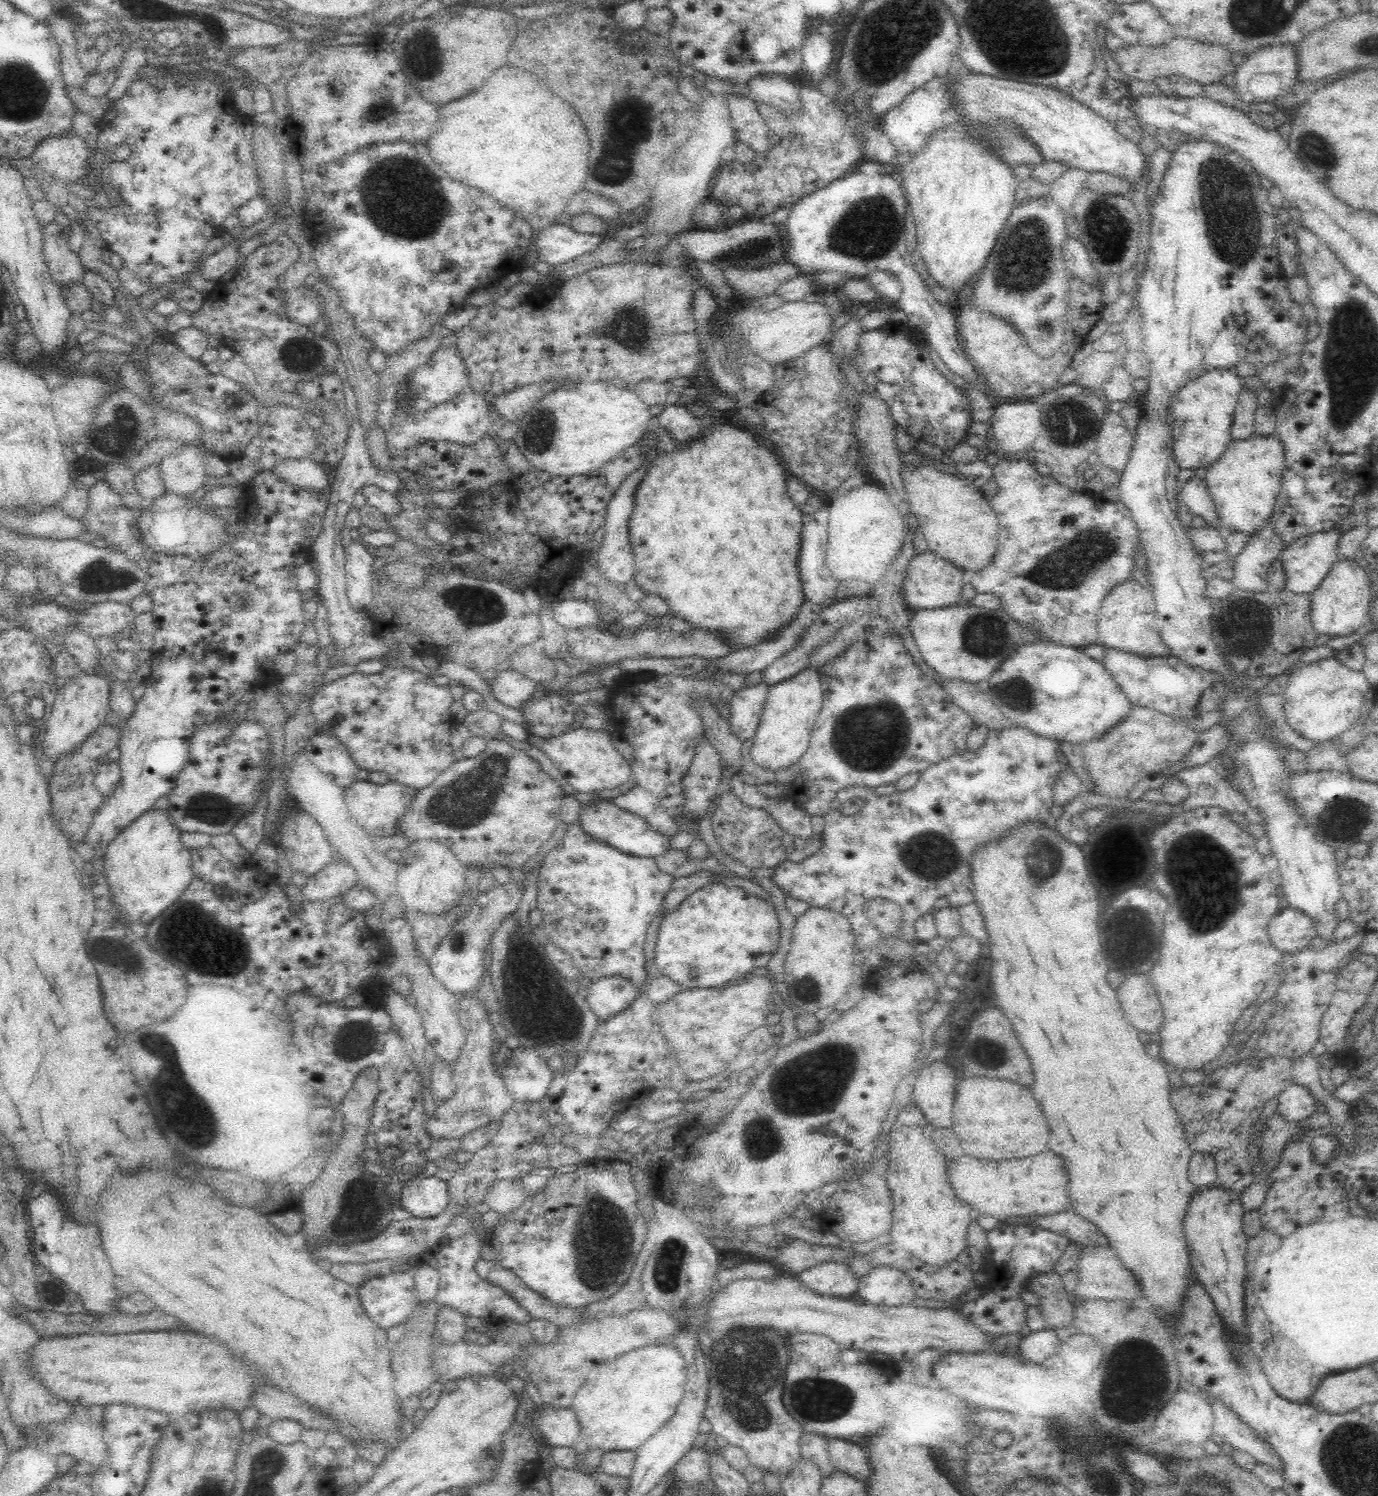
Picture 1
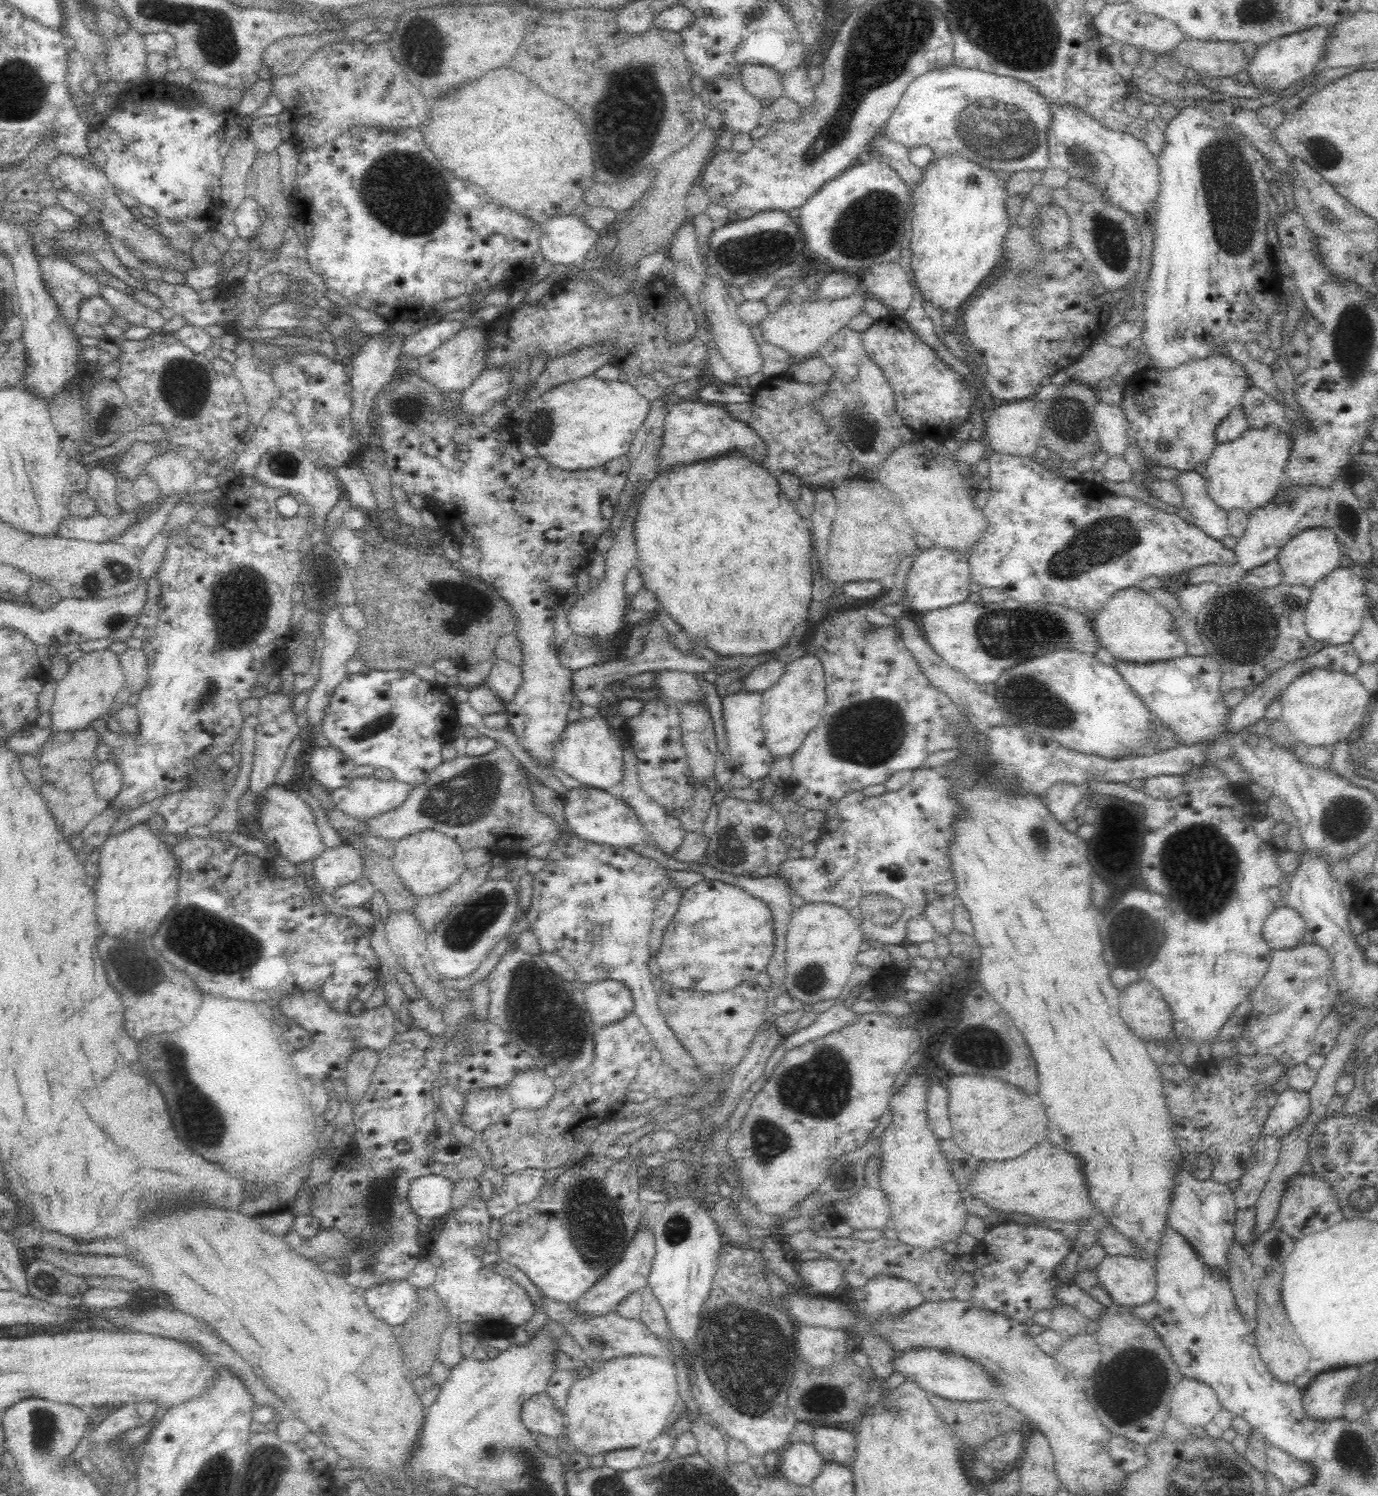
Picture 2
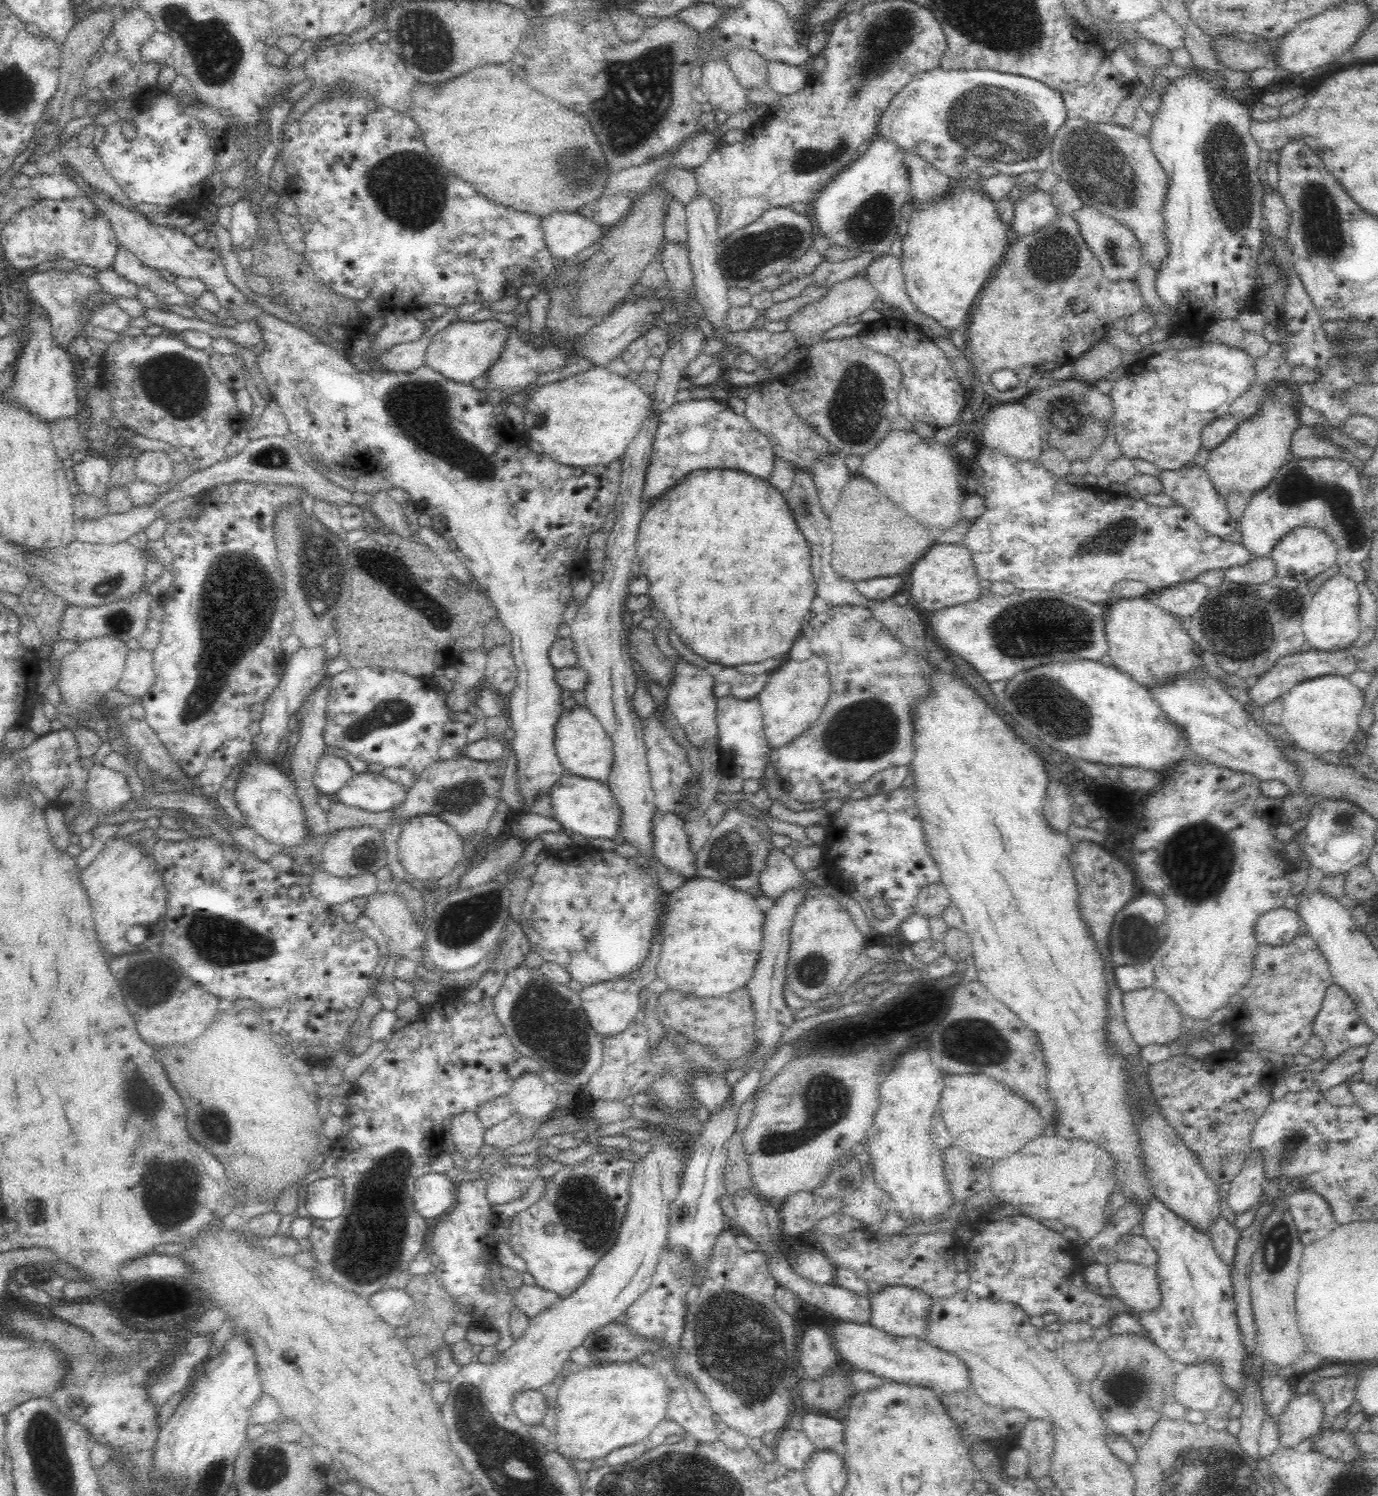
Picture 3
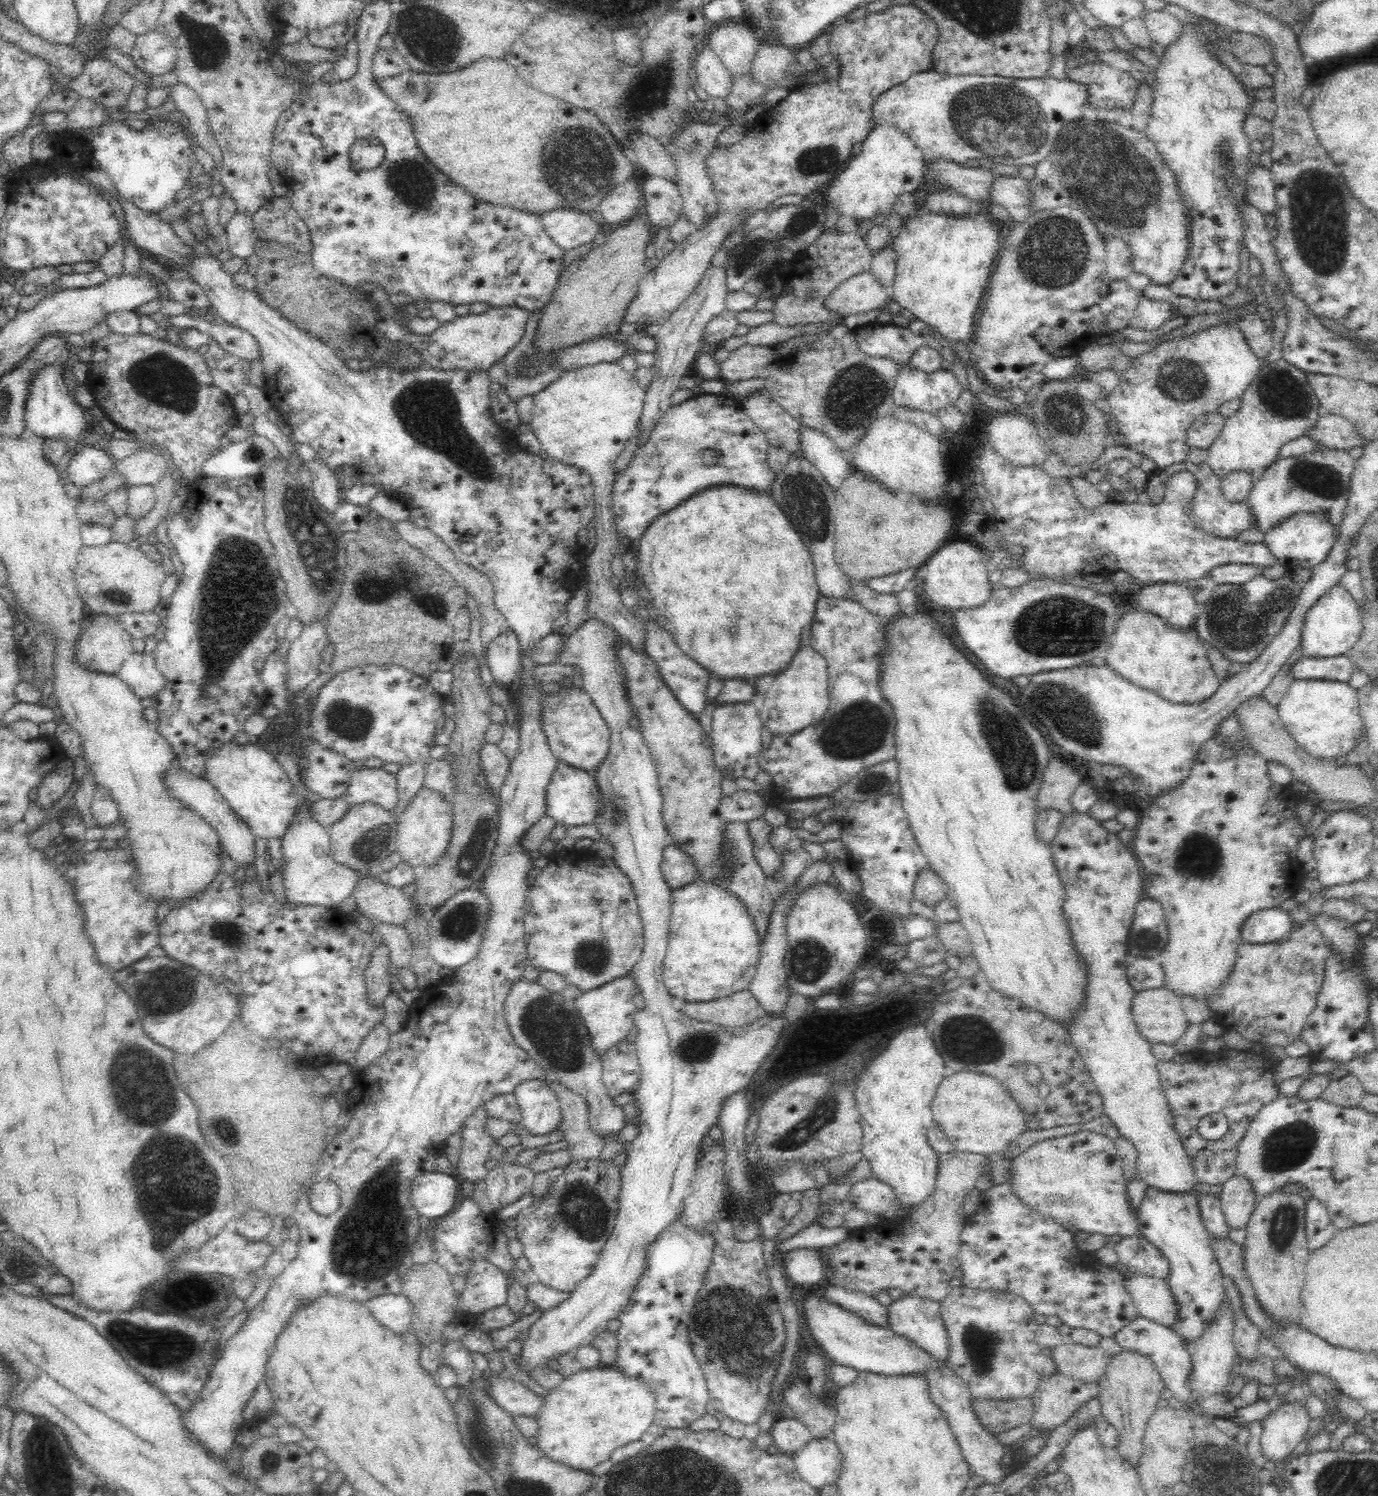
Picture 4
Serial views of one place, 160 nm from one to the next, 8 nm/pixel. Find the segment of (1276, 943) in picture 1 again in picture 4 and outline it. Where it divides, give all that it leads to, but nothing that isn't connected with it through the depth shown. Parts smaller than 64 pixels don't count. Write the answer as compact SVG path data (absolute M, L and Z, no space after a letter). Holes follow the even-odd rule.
M1281 907L1259 910L1248 917L1241 928L1243 942L1266 944L1279 941L1293 929L1288 911Z

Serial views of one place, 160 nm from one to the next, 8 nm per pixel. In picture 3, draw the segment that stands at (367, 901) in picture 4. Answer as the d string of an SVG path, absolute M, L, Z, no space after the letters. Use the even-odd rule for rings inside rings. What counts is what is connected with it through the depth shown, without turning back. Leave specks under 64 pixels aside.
M394 893L373 894L369 897L370 900L368 900L363 911L370 916L375 926L380 928L384 938L386 938L390 953L396 958L406 958L426 968L423 960L426 956L425 932L420 929L420 924L415 921L409 909L409 903L405 902L399 894Z

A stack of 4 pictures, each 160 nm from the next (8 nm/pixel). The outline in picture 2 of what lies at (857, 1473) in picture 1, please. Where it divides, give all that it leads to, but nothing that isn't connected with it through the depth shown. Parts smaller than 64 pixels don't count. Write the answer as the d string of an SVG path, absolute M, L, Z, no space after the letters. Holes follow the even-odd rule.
M837 1426L813 1427L814 1447L824 1461L842 1464L850 1468L856 1458L858 1438L854 1432Z

